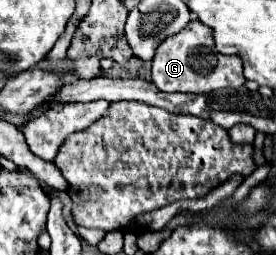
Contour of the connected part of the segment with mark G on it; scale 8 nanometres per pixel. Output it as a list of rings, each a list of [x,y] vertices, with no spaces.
[[[199,20],[189,22],[185,30],[181,30],[175,36],[165,38],[161,46],[157,48],[157,54],[153,58],[153,70],[151,70],[153,84],[163,92],[211,92],[219,88],[241,88],[245,84],[241,58],[237,56],[225,56],[215,48],[213,30]]]

